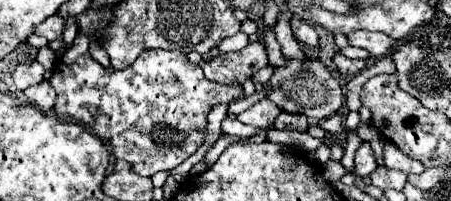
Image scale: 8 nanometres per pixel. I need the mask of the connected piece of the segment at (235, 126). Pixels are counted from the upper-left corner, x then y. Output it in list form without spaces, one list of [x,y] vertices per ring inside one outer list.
[[[225,118],[225,120],[221,122],[221,130],[223,130],[225,134],[235,134],[235,136],[243,136],[243,138],[257,134],[257,130],[255,130],[253,126],[241,124],[237,118]]]

